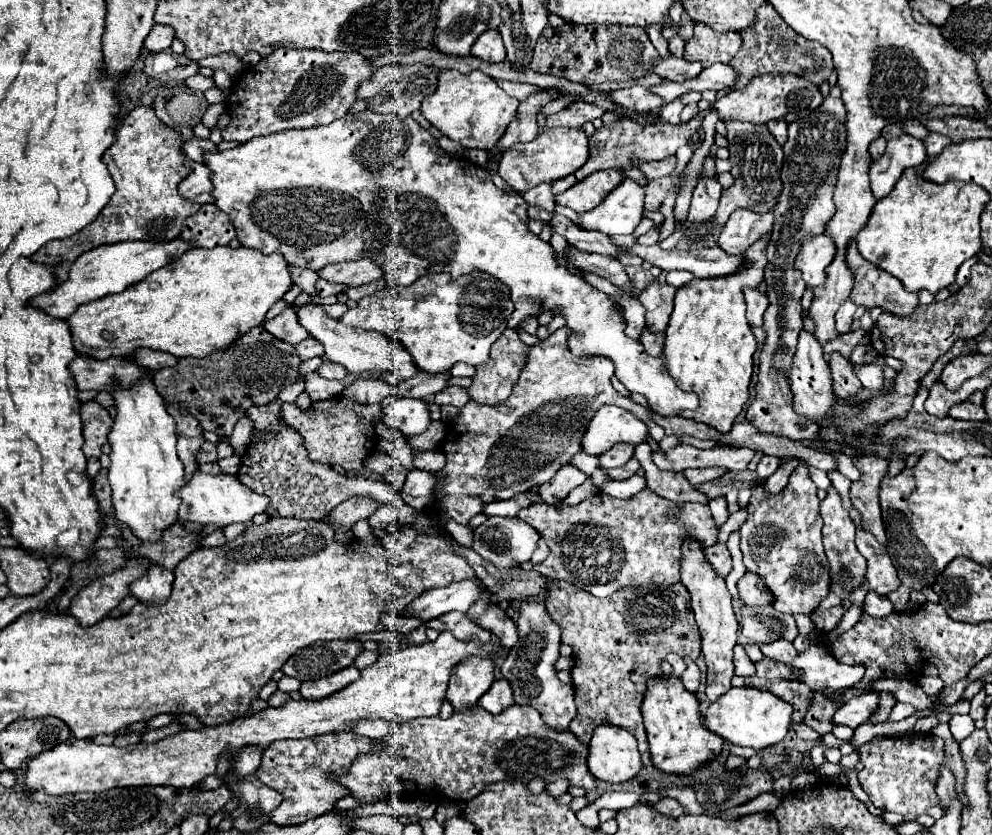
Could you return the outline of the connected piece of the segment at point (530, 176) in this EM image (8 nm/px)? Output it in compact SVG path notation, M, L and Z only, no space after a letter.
M557 127L545 129L535 137L533 143L521 143L509 149L499 163L499 175L507 185L511 185L517 193L525 193L539 183L551 183L565 175L575 173L589 159L589 139L583 129L573 127Z

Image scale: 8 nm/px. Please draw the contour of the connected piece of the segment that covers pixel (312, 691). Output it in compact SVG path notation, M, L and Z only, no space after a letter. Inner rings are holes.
M351 665L349 669L341 669L341 671L337 671L337 673L329 675L329 677L325 677L325 679L301 683L299 693L301 693L303 699L307 699L307 701L321 701L321 699L325 699L325 697L329 697L329 695L333 695L333 693L345 689L345 685L357 681L359 677L361 677L359 669L357 669L355 665Z

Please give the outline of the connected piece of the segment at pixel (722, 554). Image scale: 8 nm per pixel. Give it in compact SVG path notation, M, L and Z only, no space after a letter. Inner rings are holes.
M715 543L713 547L705 549L703 555L705 555L707 563L715 569L717 575L727 577L731 573L731 555L723 543Z

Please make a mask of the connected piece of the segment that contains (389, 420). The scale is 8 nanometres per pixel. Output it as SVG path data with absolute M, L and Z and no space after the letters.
M395 399L383 411L383 421L401 435L417 435L431 425L431 409L425 399Z

